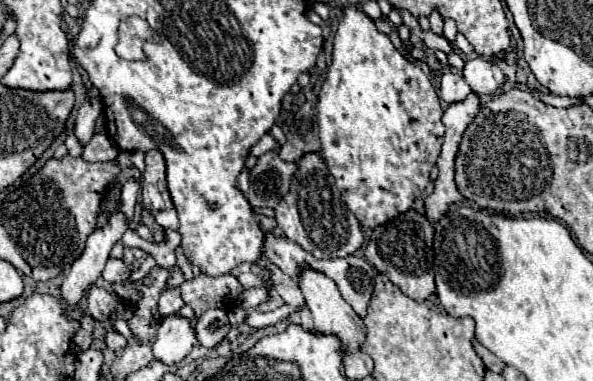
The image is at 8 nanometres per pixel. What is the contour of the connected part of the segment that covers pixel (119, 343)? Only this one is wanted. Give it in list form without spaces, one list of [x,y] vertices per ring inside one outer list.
[[[106,327],[106,335],[104,337],[106,337],[108,347],[114,349],[114,351],[122,351],[128,345],[128,341],[118,331],[112,331],[112,327]]]

